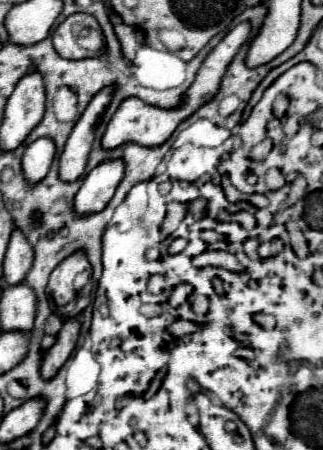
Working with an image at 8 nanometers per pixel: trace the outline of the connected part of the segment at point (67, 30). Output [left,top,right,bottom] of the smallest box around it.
[53,17,105,59]

